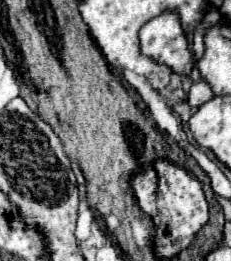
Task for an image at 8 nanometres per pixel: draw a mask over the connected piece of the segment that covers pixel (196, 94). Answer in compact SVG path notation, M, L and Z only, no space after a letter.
M198 81L192 85L190 93L188 93L188 105L190 107L198 107L198 105L204 105L208 101L208 97L212 97L212 89L206 81Z

